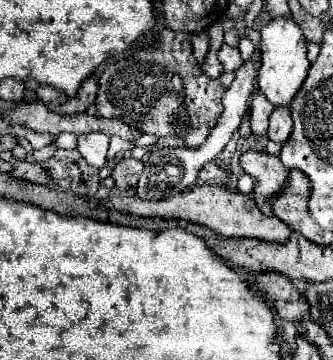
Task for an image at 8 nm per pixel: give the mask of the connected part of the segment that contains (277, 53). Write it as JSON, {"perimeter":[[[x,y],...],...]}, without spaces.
{"perimeter":[[[274,17],[260,29],[260,71],[258,71],[258,89],[266,95],[272,105],[290,105],[296,91],[306,79],[310,61],[306,57],[306,37],[298,29],[292,17]]]}

